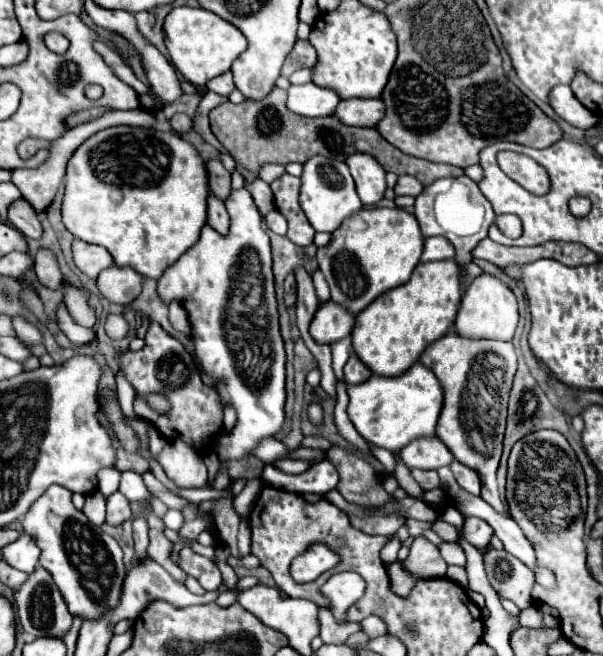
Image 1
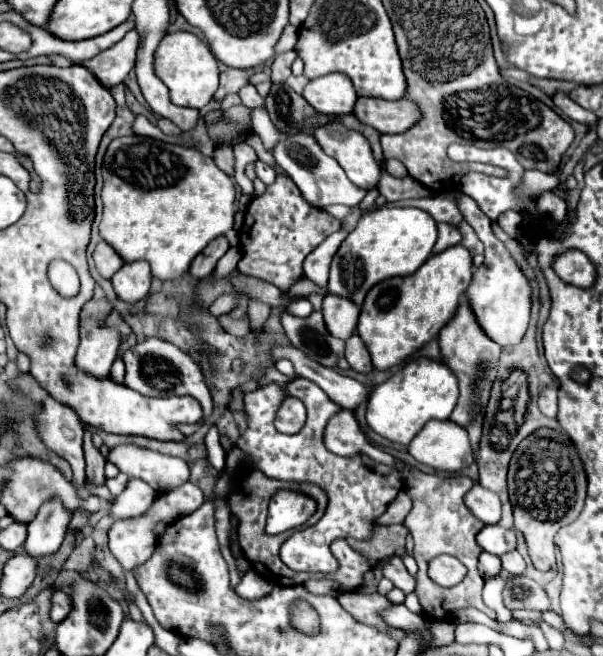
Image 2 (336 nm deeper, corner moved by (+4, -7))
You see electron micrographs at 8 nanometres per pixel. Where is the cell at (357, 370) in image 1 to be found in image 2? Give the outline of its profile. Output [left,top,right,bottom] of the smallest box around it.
[345,333,373,373]

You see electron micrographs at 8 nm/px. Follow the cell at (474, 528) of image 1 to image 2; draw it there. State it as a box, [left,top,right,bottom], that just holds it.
[477,525,517,555]

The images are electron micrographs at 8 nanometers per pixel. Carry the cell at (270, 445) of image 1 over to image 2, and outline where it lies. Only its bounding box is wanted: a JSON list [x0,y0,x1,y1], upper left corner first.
[105,443,189,493]

